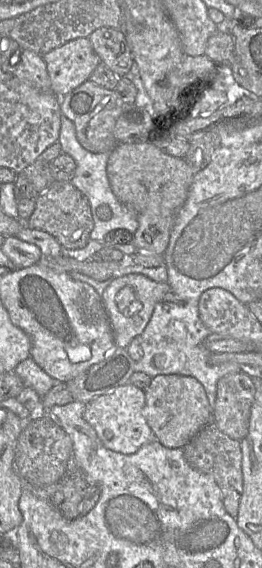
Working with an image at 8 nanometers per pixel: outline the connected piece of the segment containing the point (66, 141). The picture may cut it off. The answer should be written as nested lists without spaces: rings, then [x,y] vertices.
[[[64,115],[61,116],[58,142],[62,152],[71,156],[76,162],[76,170],[70,182],[84,194],[91,207],[94,228],[90,233],[90,239],[103,242],[107,234],[116,229],[126,229],[134,234],[139,227],[138,219],[133,211],[119,201],[109,182],[107,163],[110,152],[92,153],[83,148],[77,140],[73,122]]]

